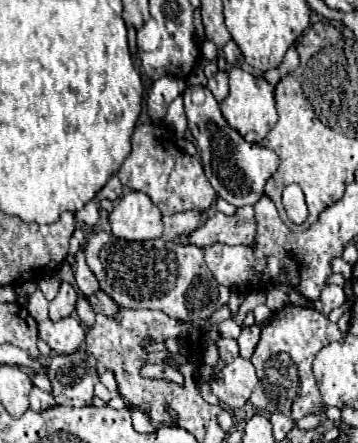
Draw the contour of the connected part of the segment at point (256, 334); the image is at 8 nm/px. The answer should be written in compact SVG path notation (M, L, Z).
M242 325L242 333L236 339L238 341L238 347L240 347L240 357L250 359L252 353L254 353L254 349L256 349L258 339L260 339L260 327L258 325L252 325L252 327Z

